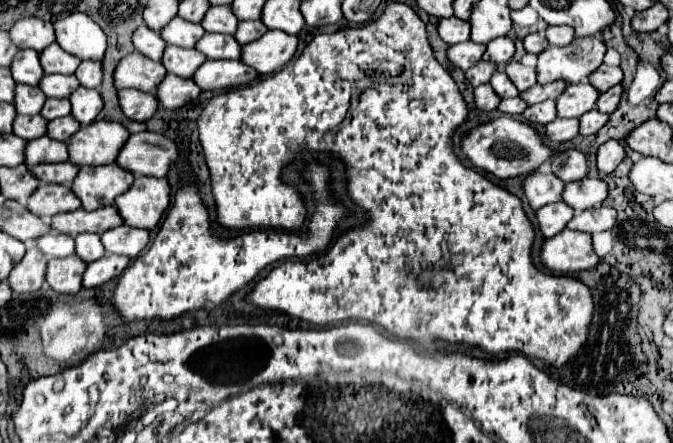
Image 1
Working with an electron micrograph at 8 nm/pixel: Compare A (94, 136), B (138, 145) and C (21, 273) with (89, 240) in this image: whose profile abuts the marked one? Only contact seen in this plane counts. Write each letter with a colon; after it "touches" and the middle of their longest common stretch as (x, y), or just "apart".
A: apart
B: apart
C: apart

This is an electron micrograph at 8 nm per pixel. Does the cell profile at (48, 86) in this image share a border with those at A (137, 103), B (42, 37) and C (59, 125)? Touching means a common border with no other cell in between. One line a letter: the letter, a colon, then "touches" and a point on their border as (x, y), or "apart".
A: apart
B: apart
C: apart

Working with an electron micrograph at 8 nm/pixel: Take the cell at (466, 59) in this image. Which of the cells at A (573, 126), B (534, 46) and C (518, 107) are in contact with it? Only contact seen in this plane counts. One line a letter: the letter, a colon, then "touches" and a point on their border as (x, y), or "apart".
A: apart
B: apart
C: apart

